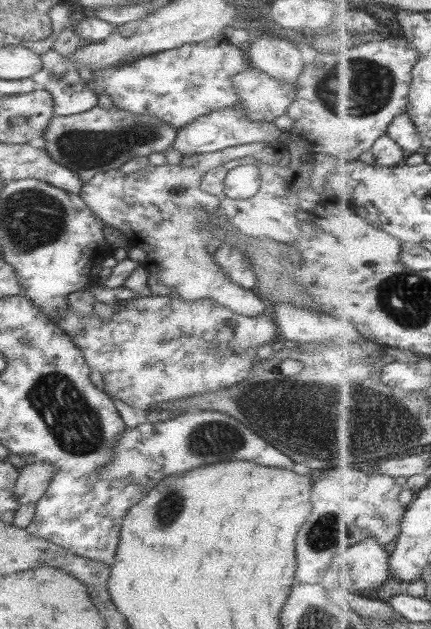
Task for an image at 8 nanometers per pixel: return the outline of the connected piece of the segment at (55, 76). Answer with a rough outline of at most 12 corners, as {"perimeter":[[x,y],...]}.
{"perimeter":[[49,49],[30,78],[53,100],[53,116],[86,112],[97,94]]}

